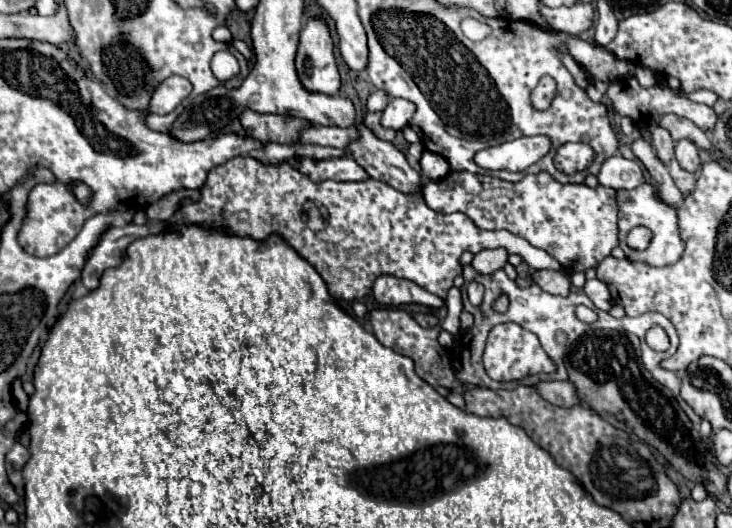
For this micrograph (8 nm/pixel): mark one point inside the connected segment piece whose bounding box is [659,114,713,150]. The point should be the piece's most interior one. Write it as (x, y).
(679, 127)

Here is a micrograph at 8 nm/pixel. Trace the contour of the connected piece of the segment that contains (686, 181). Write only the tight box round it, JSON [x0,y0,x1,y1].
[669,158,695,194]

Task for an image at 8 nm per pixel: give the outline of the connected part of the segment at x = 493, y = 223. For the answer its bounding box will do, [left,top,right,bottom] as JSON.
[421,172,617,274]

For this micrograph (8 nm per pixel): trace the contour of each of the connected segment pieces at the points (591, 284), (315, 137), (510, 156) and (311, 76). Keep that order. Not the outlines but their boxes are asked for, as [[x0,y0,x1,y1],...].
[[583,280,613,310],[301,124,359,150],[475,136,551,172],[297,16,341,94]]

